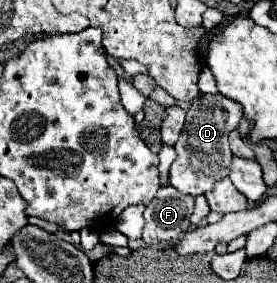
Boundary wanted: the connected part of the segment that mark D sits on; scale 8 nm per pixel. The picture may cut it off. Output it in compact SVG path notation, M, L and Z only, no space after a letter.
M200 94L190 102L186 112L186 124L178 142L174 144L178 158L170 166L170 184L180 192L198 196L212 190L216 180L228 176L232 152L228 148L228 134L238 126L242 118L242 106L222 94Z

